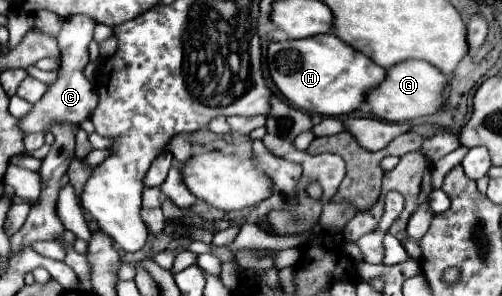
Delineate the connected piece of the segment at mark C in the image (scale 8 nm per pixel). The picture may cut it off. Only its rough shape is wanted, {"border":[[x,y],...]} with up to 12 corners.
{"border":[[64,20],[58,80],[20,120],[26,134],[50,122],[80,124],[98,104],[84,76],[96,24]]}

